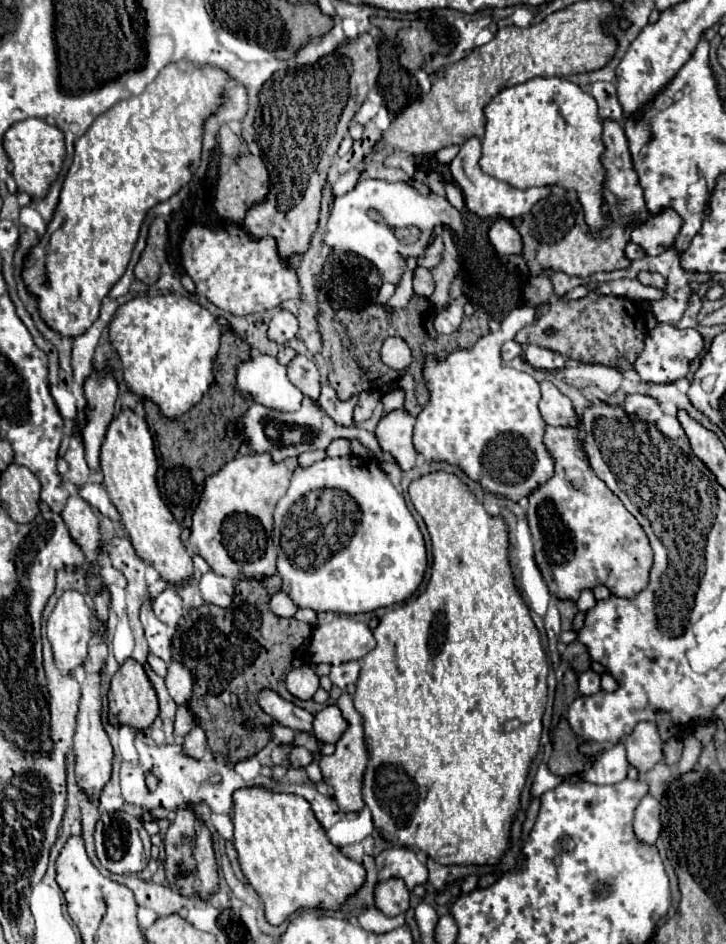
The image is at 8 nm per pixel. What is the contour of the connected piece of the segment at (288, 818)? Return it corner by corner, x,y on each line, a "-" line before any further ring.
245,787
233,793
233,815
231,823
235,829
233,845
239,855
241,871
247,883
259,893
265,905
265,917
271,925
283,923
297,909
339,909
339,905
353,895
365,881
365,869
345,857
339,847
335,847
327,837
325,829
319,827
315,815
311,815
311,805
291,793
275,793
267,787

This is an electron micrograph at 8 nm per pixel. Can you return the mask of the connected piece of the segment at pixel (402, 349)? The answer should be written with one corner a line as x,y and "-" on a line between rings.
387,337
381,347
381,359
387,367
403,371
411,365
411,351
399,337

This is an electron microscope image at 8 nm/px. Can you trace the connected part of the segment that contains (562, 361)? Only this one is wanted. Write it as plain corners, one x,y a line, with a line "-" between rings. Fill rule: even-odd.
529,345
525,349
525,361
531,363
533,367
537,367
537,369
557,371
557,369
563,369
569,359
561,353
557,353
557,351
551,351
551,349
545,349
545,347
539,347
539,345

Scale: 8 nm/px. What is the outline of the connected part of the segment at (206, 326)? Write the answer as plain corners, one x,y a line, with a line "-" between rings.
179,293
138,296
123,303
109,323
113,347
123,363
125,383
133,393
155,401
169,419
199,403
213,383
211,365
219,349
221,327
217,317
209,313
212,303
197,293
190,298

